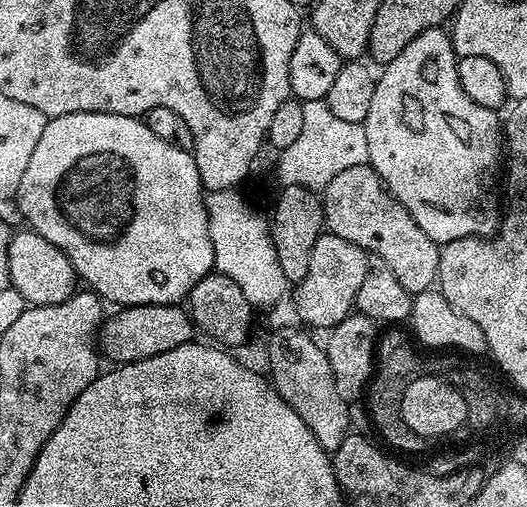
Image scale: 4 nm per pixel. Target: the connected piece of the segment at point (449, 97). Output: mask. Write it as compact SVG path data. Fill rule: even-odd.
M444 28L434 30L423 30L394 60L390 60L383 67L384 70L376 78L376 87L374 88L374 100L370 100L370 112L366 112L366 120L363 128L366 134L366 140L369 142L368 162L372 171L384 181L384 186L403 204L406 212L414 216L418 228L430 236L437 244L462 240L463 238L487 238L496 233L500 228L502 221L501 207L496 207L496 194L492 191L492 181L496 178L496 165L502 162L502 118L499 113L490 108L482 108L482 104L474 104L466 92L462 92L462 84L458 80L458 68L456 67L458 59L452 50L452 40L449 31Z

